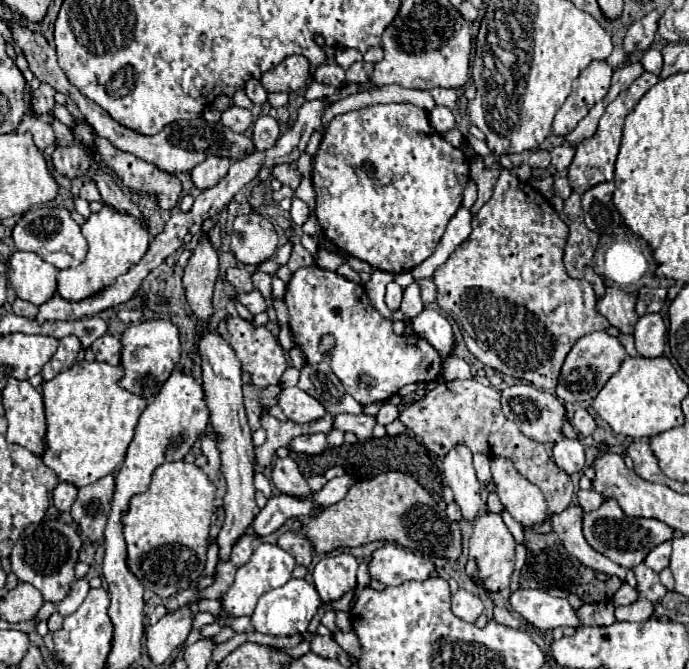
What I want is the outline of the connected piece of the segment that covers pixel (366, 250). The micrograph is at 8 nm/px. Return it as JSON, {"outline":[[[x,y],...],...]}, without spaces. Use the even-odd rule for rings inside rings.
{"outline":[[[388,103],[388,105],[364,107],[364,109],[358,109],[358,111],[336,115],[330,121],[330,125],[328,125],[328,129],[322,137],[322,143],[320,143],[318,153],[314,157],[314,171],[312,171],[312,185],[314,185],[314,191],[316,191],[316,219],[322,227],[324,237],[328,241],[332,241],[346,255],[358,257],[358,259],[370,263],[374,269],[380,269],[380,271],[404,273],[404,271],[410,271],[412,267],[420,265],[424,259],[428,259],[434,253],[440,237],[446,231],[448,221],[452,219],[452,215],[462,205],[462,191],[464,191],[468,179],[470,179],[468,157],[460,149],[452,147],[450,143],[446,143],[442,139],[442,135],[430,125],[428,113],[424,109],[420,109],[416,105],[410,105],[410,103]]]}

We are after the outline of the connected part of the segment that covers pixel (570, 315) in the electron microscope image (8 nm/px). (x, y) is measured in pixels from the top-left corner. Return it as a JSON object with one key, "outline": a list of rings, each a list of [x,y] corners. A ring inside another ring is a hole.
{"outline":[[[502,169],[500,175],[498,175],[498,181],[494,185],[494,193],[490,197],[488,203],[482,205],[482,209],[472,217],[472,233],[470,237],[458,245],[454,249],[454,253],[446,259],[444,265],[440,265],[434,275],[432,275],[432,281],[436,283],[436,289],[438,289],[438,297],[436,297],[436,303],[442,311],[446,311],[460,327],[462,331],[462,337],[466,341],[466,347],[470,349],[470,353],[484,365],[504,373],[504,375],[512,375],[512,377],[520,377],[520,379],[526,379],[530,383],[534,383],[536,387],[548,391],[548,389],[554,389],[556,387],[556,381],[558,381],[558,375],[560,375],[560,367],[568,355],[568,351],[572,349],[572,343],[576,343],[576,339],[580,339],[582,335],[588,335],[588,333],[594,333],[594,331],[600,331],[600,329],[608,329],[610,323],[606,317],[602,317],[598,311],[596,311],[596,295],[594,295],[594,289],[588,281],[582,281],[582,279],[572,279],[566,269],[564,269],[564,245],[566,245],[566,239],[568,239],[568,225],[558,217],[558,213],[554,211],[554,207],[548,203],[548,199],[536,191],[530,183],[524,183],[520,181],[516,175],[512,175],[508,169]]]}

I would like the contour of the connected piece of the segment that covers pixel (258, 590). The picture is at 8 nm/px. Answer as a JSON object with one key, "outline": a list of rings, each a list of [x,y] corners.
{"outline":[[[260,543],[254,549],[250,561],[246,565],[238,567],[234,583],[230,585],[230,589],[226,591],[226,595],[220,599],[220,605],[222,605],[224,613],[222,615],[216,615],[216,621],[222,625],[226,619],[234,619],[234,617],[242,617],[242,615],[252,615],[258,597],[262,597],[270,589],[282,587],[288,579],[292,579],[294,567],[296,567],[296,561],[294,561],[294,557],[288,551],[280,549],[278,545]]]}

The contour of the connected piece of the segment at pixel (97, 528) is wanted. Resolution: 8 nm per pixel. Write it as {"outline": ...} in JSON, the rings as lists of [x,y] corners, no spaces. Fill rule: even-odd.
{"outline":[[[106,475],[82,487],[70,509],[74,523],[92,543],[102,539],[104,535],[112,495],[114,495],[114,475]]]}

